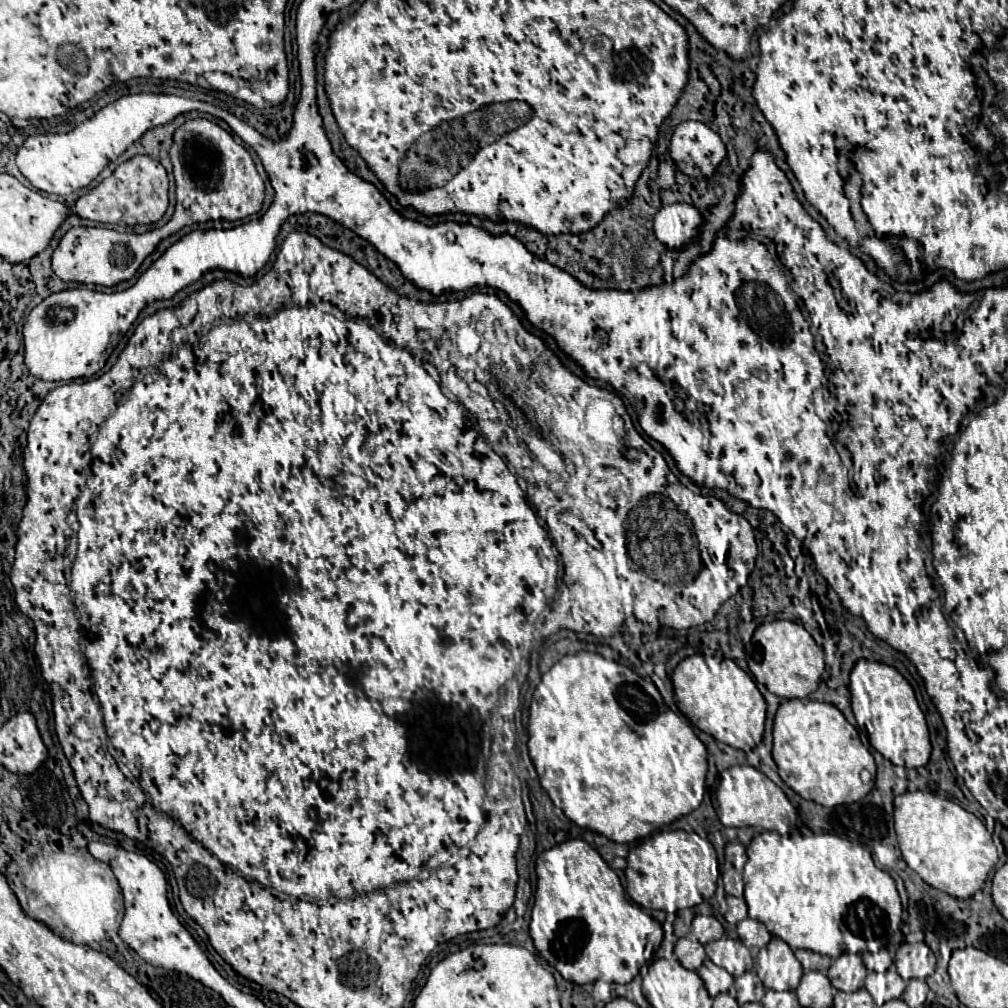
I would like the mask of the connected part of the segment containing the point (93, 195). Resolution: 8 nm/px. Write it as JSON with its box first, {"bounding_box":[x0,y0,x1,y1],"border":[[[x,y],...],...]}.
{"bounding_box":[74,155,168,225],"border":[[[136,155],[114,169],[98,187],[74,203],[76,215],[100,223],[150,225],[160,221],[168,209],[168,175],[166,169],[148,155]]]}

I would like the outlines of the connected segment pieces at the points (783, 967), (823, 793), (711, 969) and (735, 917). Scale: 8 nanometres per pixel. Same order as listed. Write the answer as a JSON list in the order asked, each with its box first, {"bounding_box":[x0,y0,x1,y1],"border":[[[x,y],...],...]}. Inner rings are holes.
[{"bounding_box":[756,937,804,991],"border":[[[774,937],[756,957],[756,975],[766,989],[794,991],[804,973],[792,949],[782,939]]]},{"bounding_box":[772,699,876,807],"border":[[[790,699],[780,705],[774,719],[774,751],[772,757],[778,765],[778,773],[782,781],[796,791],[800,797],[810,799],[824,807],[836,807],[842,803],[856,803],[874,787],[873,778],[876,773],[874,757],[862,741],[858,731],[846,721],[846,717],[830,703],[810,701],[810,699]]]},{"bounding_box":[698,959,734,997],"border":[[[706,959],[702,963],[702,967],[698,969],[698,975],[702,977],[704,987],[708,989],[710,997],[716,997],[720,993],[728,993],[730,987],[734,985],[734,977],[726,969],[714,965],[710,959]]]},{"bounding_box":[724,896,748,925],"border":[[[726,896],[725,902],[727,903],[728,911],[724,915],[724,918],[729,924],[736,925],[738,921],[742,921],[742,919],[748,917],[748,907],[746,907],[744,899]]]}]

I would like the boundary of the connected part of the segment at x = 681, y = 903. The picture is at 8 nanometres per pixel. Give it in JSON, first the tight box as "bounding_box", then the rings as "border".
{"bounding_box":[626,829,718,911],"border":[[[682,829],[658,831],[638,843],[626,857],[626,893],[646,909],[680,911],[710,899],[716,893],[718,861],[710,841]]]}

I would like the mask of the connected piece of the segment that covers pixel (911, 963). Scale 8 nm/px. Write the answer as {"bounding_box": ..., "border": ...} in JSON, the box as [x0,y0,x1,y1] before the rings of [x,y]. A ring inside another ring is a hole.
{"bounding_box":[894,943,936,981],"border":[[[904,943],[896,949],[894,963],[904,981],[926,979],[934,973],[936,957],[926,943]]]}

